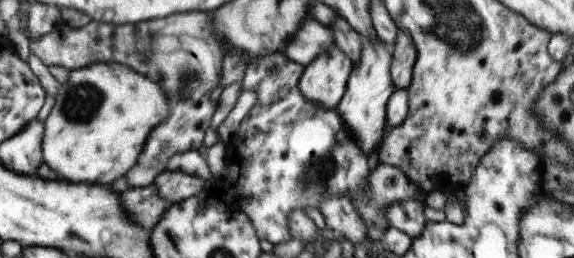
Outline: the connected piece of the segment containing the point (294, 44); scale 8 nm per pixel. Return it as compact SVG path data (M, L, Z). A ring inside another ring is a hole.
M306 19L296 33L290 35L283 54L303 68L332 46L335 46L334 35L328 26L318 20Z

